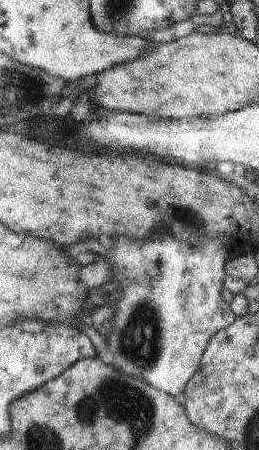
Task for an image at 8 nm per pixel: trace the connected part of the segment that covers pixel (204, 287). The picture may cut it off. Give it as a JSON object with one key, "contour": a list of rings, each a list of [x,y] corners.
{"contour":[[[171,234],[155,237],[149,241],[119,239],[111,261],[119,271],[119,279],[127,279],[125,295],[116,301],[115,327],[109,337],[109,351],[113,355],[113,367],[147,381],[151,387],[169,395],[184,393],[187,382],[199,369],[200,361],[208,341],[214,333],[235,321],[229,303],[221,296],[223,278],[226,276],[224,262],[227,250],[218,240],[186,242],[173,239]]]}

